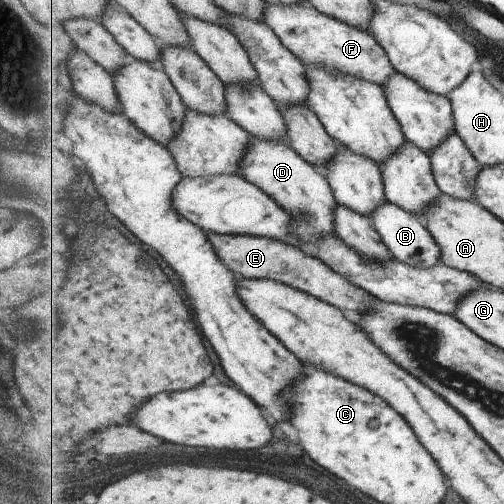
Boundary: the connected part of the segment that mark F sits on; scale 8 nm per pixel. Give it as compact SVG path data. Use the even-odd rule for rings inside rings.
M291 3L291 6L269 4L263 10L263 20L305 65L323 65L334 73L354 75L378 83L384 88L388 77L397 71L389 61L381 44L365 29L353 27L336 17L321 13L308 3Z

